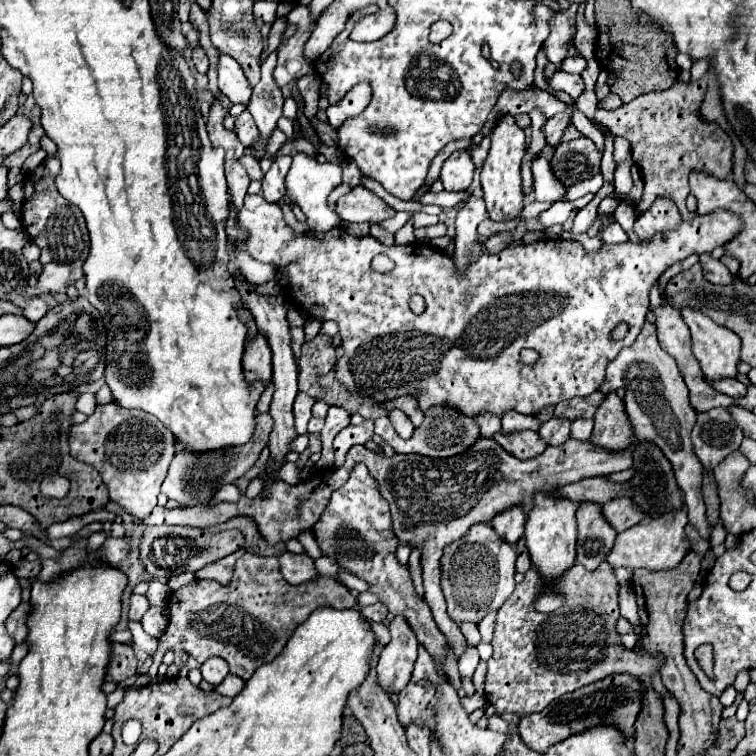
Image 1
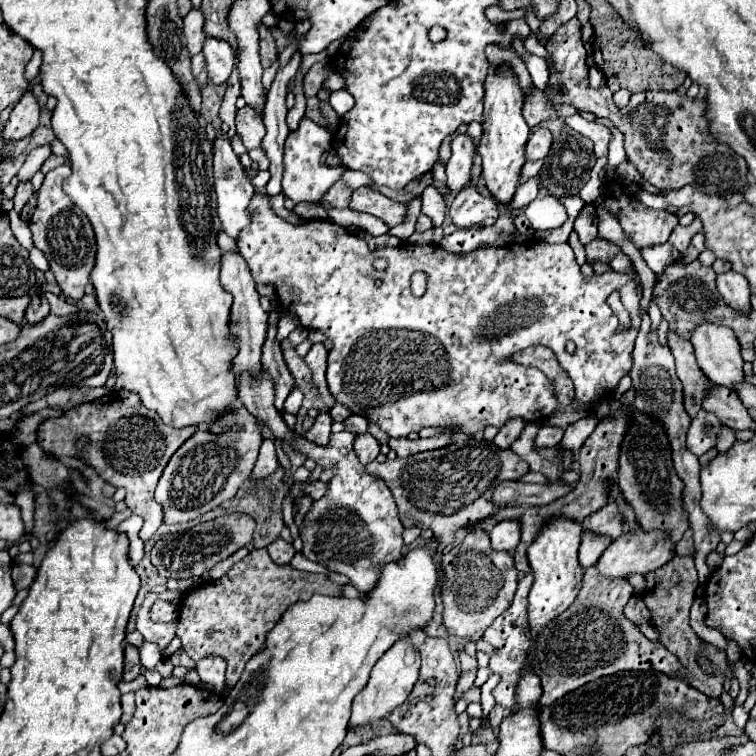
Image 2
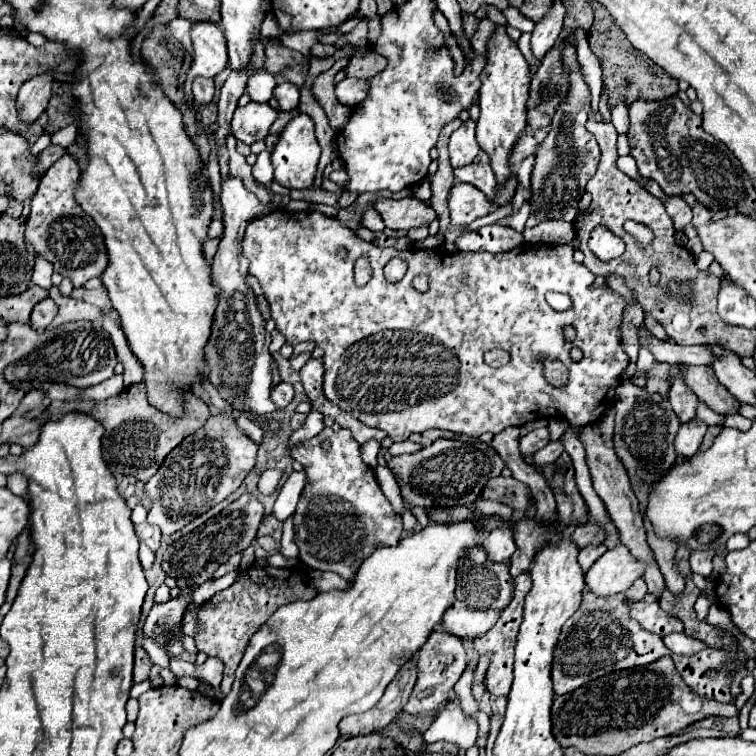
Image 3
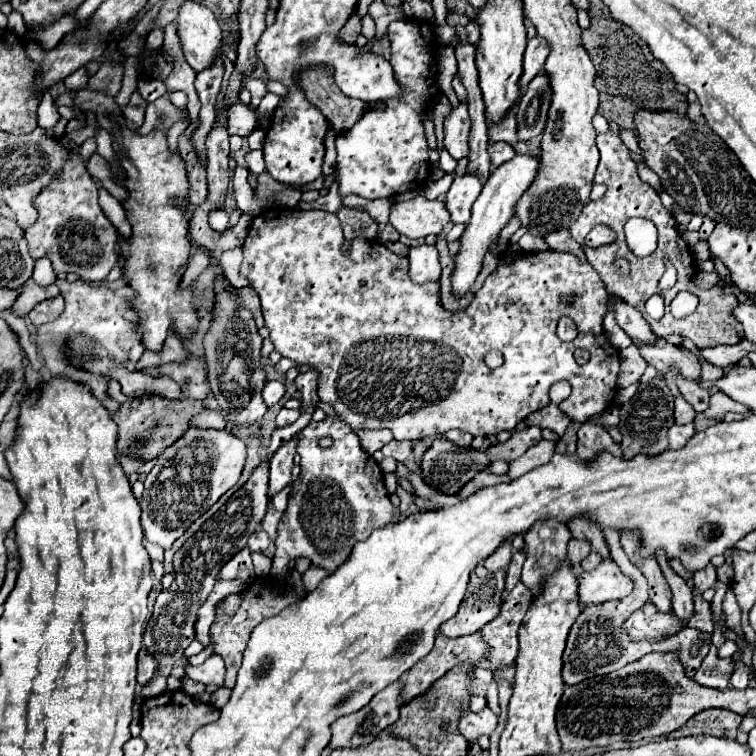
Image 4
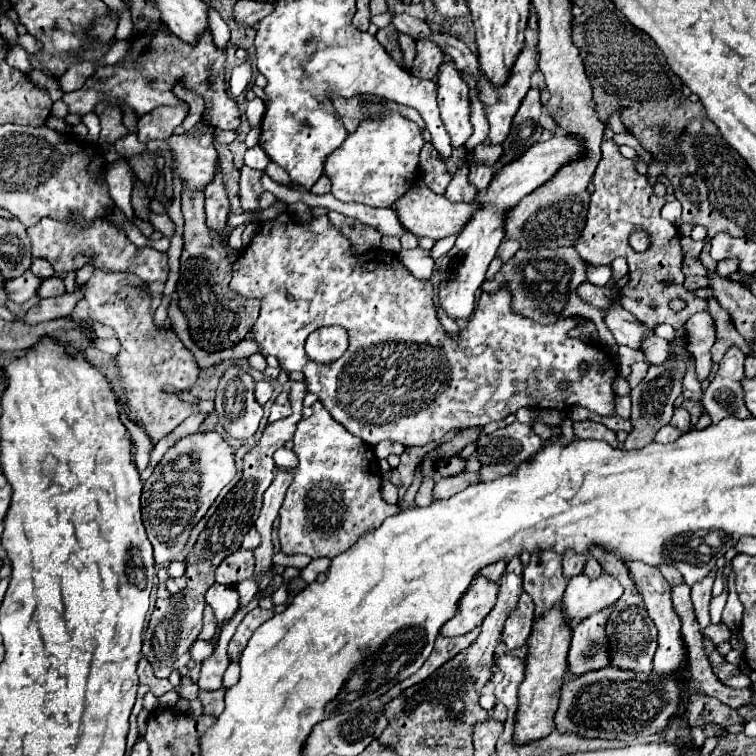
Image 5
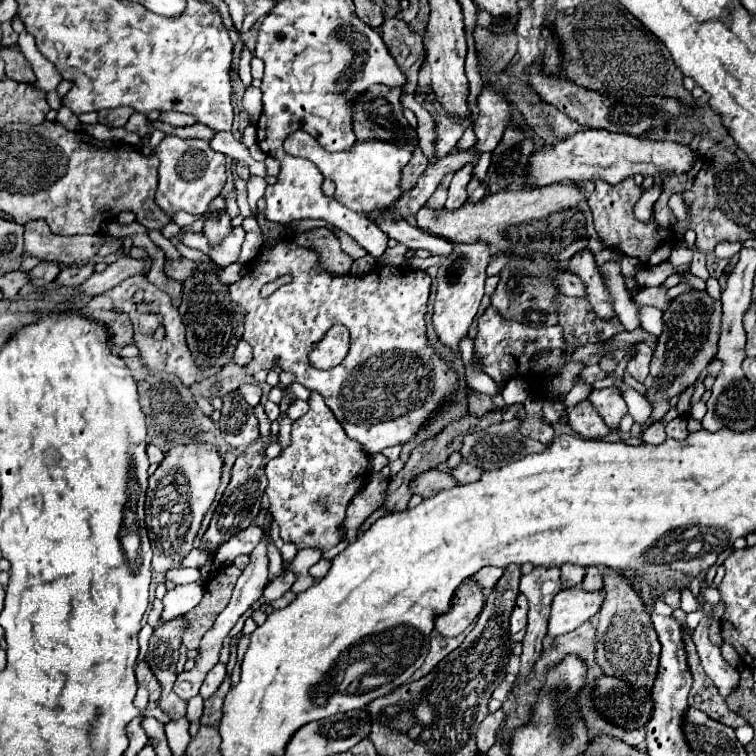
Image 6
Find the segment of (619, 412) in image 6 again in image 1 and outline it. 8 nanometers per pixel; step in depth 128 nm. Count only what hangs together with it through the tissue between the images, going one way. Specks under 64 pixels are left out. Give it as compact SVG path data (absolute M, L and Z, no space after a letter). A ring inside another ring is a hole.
M248 194L244 198L238 224L248 232L242 248L254 260L274 264L286 274L290 298L310 318L338 324L344 354L336 362L336 380L350 394L360 398L414 396L422 412L428 412L432 406L448 406L472 418L482 412L502 418L508 410L536 414L550 404L554 406L574 396L590 396L604 384L606 366L640 334L648 312L648 290L658 276L676 260L684 260L684 256L712 252L716 246L732 240L742 228L736 216L716 210L692 222L682 222L680 228L658 234L642 244L604 244L600 252L588 254L576 240L538 240L534 244L516 244L498 254L482 252L476 262L460 272L442 250L428 244L414 242L386 248L372 236L358 238L340 228L324 234L292 234L292 228L282 218L280 206L266 202L262 194ZM376 254L390 256L394 270L386 274L372 272L370 262ZM416 292L426 300L422 316L416 316L408 306L408 300ZM620 322L628 322L630 332L624 340L612 342L610 332ZM522 348L536 348L540 352L536 366L520 362Z

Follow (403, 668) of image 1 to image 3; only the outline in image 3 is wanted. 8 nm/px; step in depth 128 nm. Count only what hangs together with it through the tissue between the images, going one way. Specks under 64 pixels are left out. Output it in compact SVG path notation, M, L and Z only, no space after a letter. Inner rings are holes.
M412 662L404 664L404 672L400 672L400 676L392 680L392 684L388 684L376 708L364 714L350 714L344 720L340 720L340 736L366 736L388 726L396 718L396 714L406 706L414 682L416 682L414 664Z

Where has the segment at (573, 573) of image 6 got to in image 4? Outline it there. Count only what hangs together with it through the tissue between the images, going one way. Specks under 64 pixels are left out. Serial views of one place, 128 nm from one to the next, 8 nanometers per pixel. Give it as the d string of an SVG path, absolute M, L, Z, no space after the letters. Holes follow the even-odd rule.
M570 538L570 542L568 542L568 564L570 564L572 568L578 568L580 562L582 562L588 554L590 554L588 542L580 542L580 540L576 540L576 538Z

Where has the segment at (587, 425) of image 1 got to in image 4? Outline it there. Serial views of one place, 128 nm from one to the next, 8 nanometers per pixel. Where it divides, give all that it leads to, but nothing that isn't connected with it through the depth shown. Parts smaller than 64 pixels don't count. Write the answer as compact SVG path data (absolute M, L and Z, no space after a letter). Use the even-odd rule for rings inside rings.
M542 440L540 444L528 448L520 458L516 458L514 462L510 462L510 468L508 468L506 474L510 478L520 478L522 474L526 474L526 472L530 472L530 470L546 464L552 458L552 454L554 454L554 446L556 446L556 442Z

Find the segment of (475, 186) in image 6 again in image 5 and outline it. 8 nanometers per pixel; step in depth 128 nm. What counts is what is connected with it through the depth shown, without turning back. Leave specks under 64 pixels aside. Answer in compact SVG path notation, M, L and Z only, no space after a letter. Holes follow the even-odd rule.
M470 166L470 182L480 190L484 192L490 182L494 178L494 170L488 168L488 166Z

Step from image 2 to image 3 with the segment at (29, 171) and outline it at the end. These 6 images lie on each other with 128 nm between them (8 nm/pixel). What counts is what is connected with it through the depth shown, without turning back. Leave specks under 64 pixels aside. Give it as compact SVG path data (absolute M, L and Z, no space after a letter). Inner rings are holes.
M68 126L68 128L62 128L56 134L52 134L52 144L68 146L74 142L74 138L76 138L76 126Z

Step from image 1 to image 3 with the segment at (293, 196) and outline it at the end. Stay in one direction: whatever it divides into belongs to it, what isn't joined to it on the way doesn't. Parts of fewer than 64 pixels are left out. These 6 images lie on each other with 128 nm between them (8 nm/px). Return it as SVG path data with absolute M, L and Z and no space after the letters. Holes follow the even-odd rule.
M298 112L296 116L290 118L290 122L280 134L280 140L274 146L270 160L274 166L274 180L282 184L284 188L310 188L312 186L318 160L320 160L320 146L314 136L314 120L308 114Z

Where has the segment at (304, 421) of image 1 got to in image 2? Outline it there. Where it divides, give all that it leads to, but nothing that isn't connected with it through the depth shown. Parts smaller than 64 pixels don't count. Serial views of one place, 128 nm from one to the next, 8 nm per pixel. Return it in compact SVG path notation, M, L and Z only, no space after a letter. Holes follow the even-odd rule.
M294 388L294 390L288 394L286 402L284 402L284 410L290 412L290 414L296 414L298 408L300 408L300 404L302 404L302 398L304 398L304 394L302 394L298 388Z

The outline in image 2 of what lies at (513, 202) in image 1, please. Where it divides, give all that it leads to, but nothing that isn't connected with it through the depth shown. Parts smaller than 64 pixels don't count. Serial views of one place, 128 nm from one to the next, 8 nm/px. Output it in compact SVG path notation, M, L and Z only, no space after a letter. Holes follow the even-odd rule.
M502 64L496 68L490 68L488 78L484 82L486 94L484 94L484 122L482 122L482 138L478 144L478 154L482 156L482 176L490 190L490 194L502 202L508 204L518 188L518 176L520 168L526 162L524 158L524 144L530 134L530 126L526 124L522 116L524 106L524 92L518 84L518 76L514 74L510 64Z

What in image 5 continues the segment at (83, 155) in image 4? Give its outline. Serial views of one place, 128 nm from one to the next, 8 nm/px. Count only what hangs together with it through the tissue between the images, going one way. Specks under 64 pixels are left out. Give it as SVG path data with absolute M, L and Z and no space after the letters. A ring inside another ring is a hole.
M90 112L82 117L82 123L88 128L88 136L86 136L86 140L88 140L88 142L98 142L101 131L98 115L94 112ZM42 218L38 224L28 228L28 238L32 242L32 256L48 260L58 276L78 270L86 264L92 264L94 268L102 268L102 270L112 270L112 272L132 272L148 284L156 280L166 282L170 274L166 252L134 246L128 240L128 236L116 230L106 218L94 220L94 224L90 224L88 228L76 228L72 224L62 224L52 218Z

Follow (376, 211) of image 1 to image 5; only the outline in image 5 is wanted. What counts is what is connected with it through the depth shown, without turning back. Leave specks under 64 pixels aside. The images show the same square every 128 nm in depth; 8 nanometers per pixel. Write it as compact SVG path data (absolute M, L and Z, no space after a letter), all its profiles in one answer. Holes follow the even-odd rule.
M424 182L414 184L400 200L396 200L394 210L400 216L400 222L404 224L404 228L408 228L408 232L416 234L416 236L428 236L434 240L442 240L446 236L452 234L460 234L464 224L468 224L468 220L476 214L476 210L480 210L482 204L480 200L474 202L462 202L462 204L452 204L448 202L446 196L434 194Z

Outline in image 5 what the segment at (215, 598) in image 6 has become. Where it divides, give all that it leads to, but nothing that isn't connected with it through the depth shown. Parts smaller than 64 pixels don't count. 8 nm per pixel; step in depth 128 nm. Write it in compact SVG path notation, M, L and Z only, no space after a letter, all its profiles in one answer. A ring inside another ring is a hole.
M206 606L204 608L204 626L198 634L198 640L210 640L214 630L216 630L216 616L214 616L214 610L210 606Z

